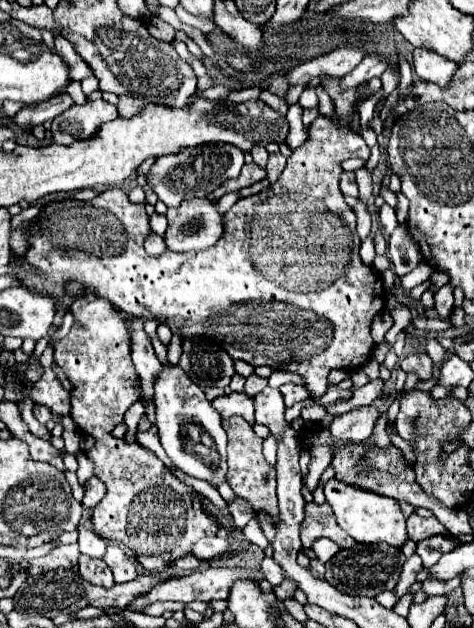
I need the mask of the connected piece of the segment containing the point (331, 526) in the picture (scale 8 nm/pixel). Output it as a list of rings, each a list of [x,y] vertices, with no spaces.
[[[307,503],[305,505],[305,521],[301,527],[303,549],[311,549],[311,545],[321,537],[335,541],[343,549],[351,549],[355,545],[355,541],[335,523],[335,515],[331,515],[331,509],[327,505],[319,507],[315,503]]]

